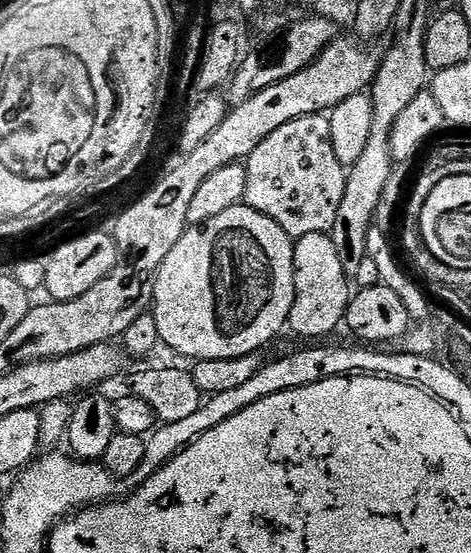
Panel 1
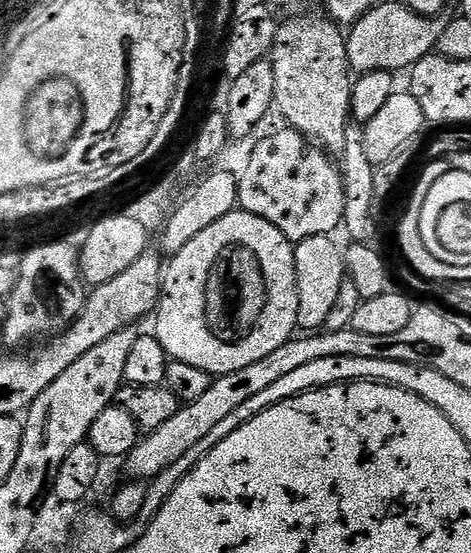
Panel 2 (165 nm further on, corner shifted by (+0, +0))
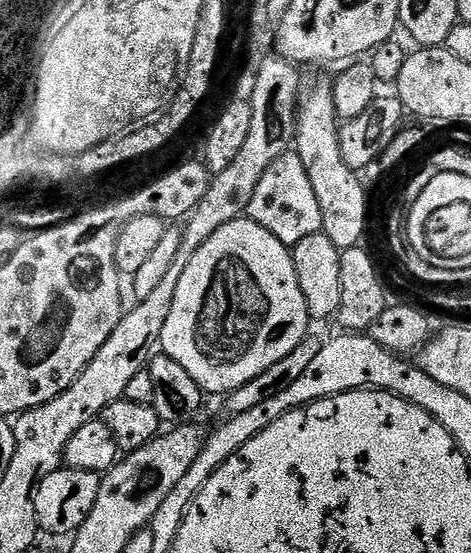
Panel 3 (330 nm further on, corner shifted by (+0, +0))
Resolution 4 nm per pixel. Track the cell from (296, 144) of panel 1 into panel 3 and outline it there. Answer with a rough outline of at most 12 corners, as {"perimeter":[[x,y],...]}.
{"perimeter":[[296,151],[270,164],[247,219],[289,246],[324,230]]}

